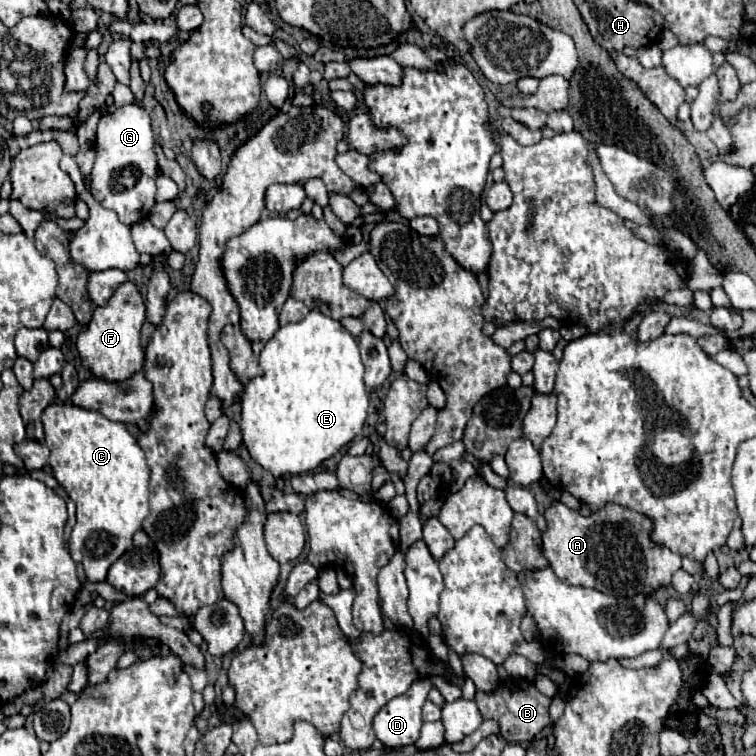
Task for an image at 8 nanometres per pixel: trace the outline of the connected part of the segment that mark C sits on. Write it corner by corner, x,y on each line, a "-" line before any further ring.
57,402
43,410
41,420
45,426
45,444
51,450
49,466
53,476
77,506
77,522
69,538
69,554
85,568
89,582
101,582
105,580
109,566
129,548
133,534
141,530
141,522
149,516
149,466
145,454
135,444
135,438
125,424
111,422
101,412

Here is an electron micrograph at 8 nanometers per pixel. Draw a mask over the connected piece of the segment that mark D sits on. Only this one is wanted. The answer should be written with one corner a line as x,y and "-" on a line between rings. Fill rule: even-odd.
421,678
405,694
389,700
373,720
377,738
387,748
401,748
415,744
421,730
421,708
433,688
429,678

